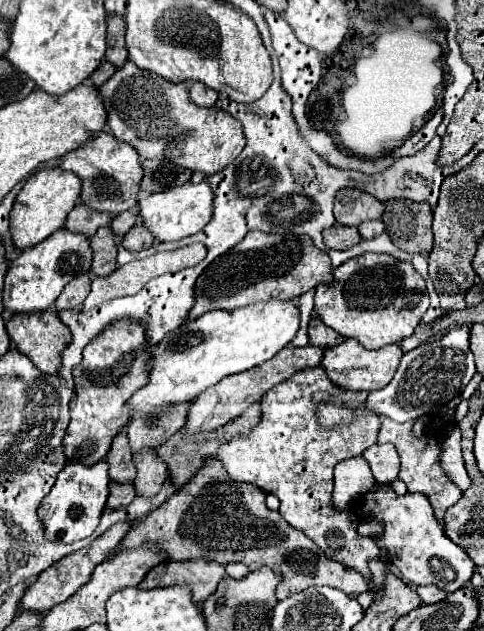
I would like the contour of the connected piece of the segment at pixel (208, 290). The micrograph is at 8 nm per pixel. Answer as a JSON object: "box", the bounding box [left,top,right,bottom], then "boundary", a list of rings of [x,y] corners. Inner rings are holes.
{"box":[189,231,333,319],"boundary":[[[249,231],[241,243],[231,247],[225,255],[217,257],[197,279],[195,285],[195,305],[189,311],[189,319],[197,319],[207,311],[213,309],[237,309],[245,307],[257,301],[269,301],[269,299],[295,299],[301,293],[321,285],[321,283],[331,283],[333,281],[333,271],[331,271],[331,259],[327,251],[321,251],[315,247],[315,243],[309,239],[309,235],[271,235],[263,231]]]}

